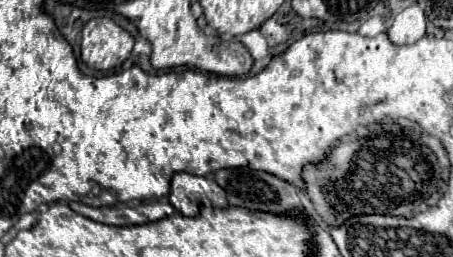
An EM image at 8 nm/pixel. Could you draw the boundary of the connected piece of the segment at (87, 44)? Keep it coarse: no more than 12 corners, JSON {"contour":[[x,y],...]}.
{"contour":[[108,17],[82,29],[82,61],[120,67],[134,37]]}

